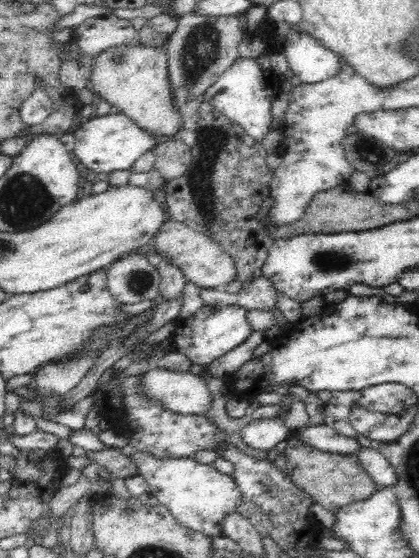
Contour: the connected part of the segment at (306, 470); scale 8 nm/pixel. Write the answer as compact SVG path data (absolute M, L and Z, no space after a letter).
M294 436L288 439L284 453L286 472L291 480L313 499L314 504L320 504L334 513L348 504L367 500L379 488L367 474L357 455L323 452Z

